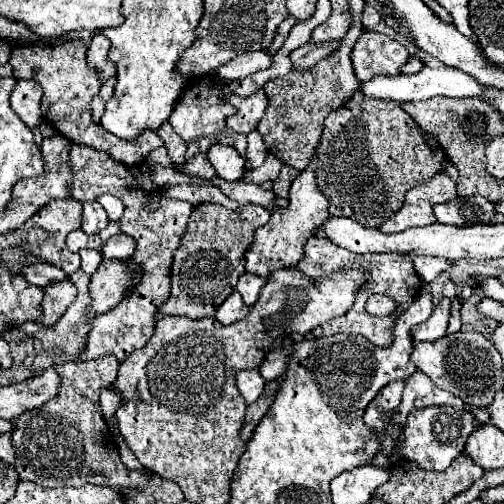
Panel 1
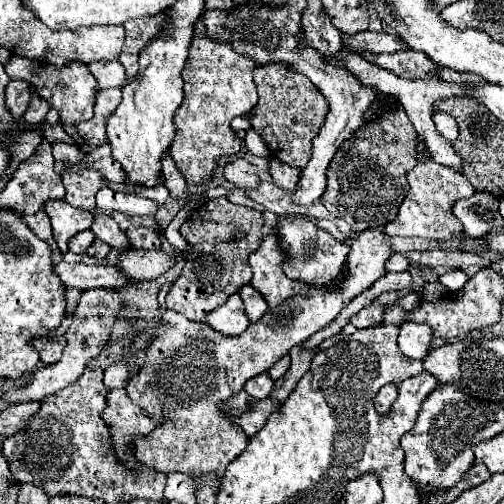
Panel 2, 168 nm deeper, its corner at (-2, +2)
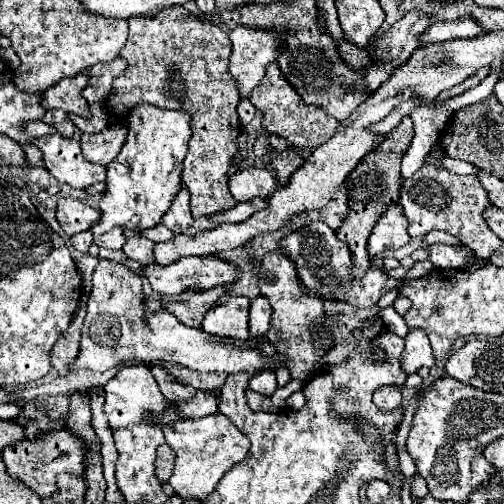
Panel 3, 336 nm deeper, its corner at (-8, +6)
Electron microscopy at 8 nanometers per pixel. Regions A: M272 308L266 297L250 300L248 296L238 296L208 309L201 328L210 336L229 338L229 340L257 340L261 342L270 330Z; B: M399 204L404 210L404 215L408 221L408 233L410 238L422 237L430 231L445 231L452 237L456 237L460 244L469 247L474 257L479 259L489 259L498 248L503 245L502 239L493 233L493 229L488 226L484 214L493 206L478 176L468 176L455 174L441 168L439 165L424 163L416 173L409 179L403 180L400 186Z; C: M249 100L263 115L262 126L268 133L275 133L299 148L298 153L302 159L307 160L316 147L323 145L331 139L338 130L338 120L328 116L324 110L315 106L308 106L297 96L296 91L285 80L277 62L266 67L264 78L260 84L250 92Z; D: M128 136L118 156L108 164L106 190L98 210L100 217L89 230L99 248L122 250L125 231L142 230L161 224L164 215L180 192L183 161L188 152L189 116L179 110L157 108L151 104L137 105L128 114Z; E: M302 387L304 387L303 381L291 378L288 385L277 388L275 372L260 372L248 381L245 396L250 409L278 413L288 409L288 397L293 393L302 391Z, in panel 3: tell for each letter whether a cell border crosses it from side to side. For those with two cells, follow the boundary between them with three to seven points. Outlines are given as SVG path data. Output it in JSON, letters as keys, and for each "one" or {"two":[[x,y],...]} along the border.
{"A":{"two":[[251,300],[247,321],[250,338]]},"B":"one","C":"one","D":"one","E":{"two":[[277,388],[272,394],[268,395],[256,393],[250,388],[247,389]]}}

